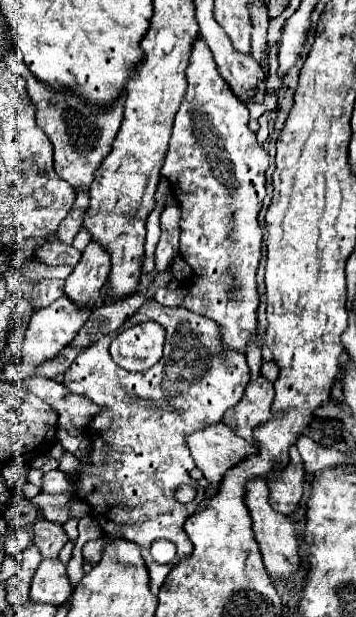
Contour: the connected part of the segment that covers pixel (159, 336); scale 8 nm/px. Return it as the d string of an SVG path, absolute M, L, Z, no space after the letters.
M147 321L121 331L111 343L113 361L127 371L145 371L163 356L165 329Z

